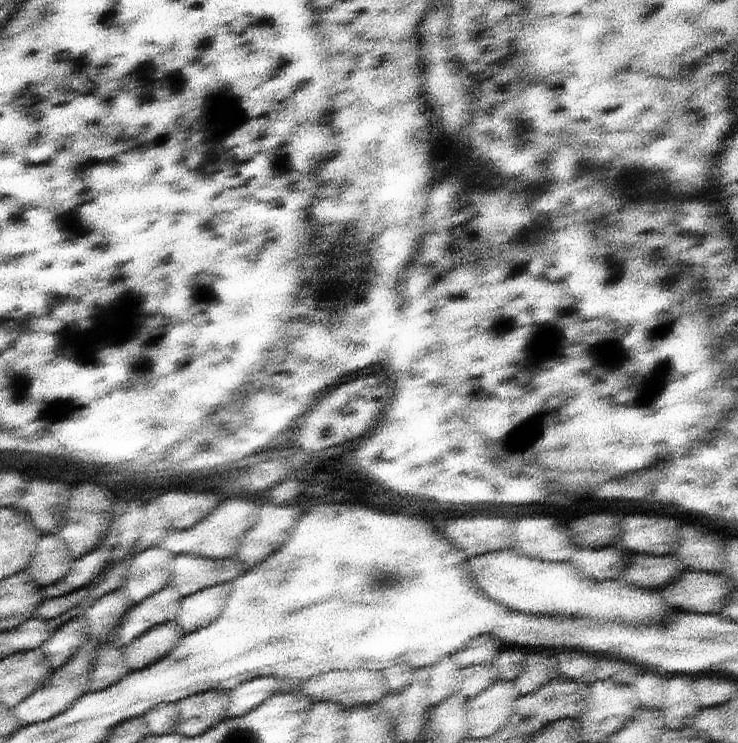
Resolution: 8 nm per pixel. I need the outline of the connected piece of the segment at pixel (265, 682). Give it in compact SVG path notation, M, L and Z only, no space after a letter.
M255 677L245 683L238 684L231 689L229 698L229 708L226 711L226 719L231 717L240 717L260 704L265 703L273 695L280 692L282 680L270 677Z

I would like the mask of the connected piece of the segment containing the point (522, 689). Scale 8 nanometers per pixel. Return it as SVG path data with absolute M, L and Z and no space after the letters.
M558 651L554 655L532 653L526 655L526 668L524 672L512 682L518 686L518 694L530 694L545 686L550 680L560 676L560 663L558 663Z

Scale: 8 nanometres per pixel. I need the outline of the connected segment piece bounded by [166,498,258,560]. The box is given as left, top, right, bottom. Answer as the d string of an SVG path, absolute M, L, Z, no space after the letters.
M244 498L224 500L218 508L214 508L208 516L191 528L186 530L172 528L172 530L168 530L170 534L166 536L166 548L176 555L190 554L215 560L228 558L228 556L238 552L242 536L254 526L256 518L258 518L258 504L254 504L250 500L244 500Z

